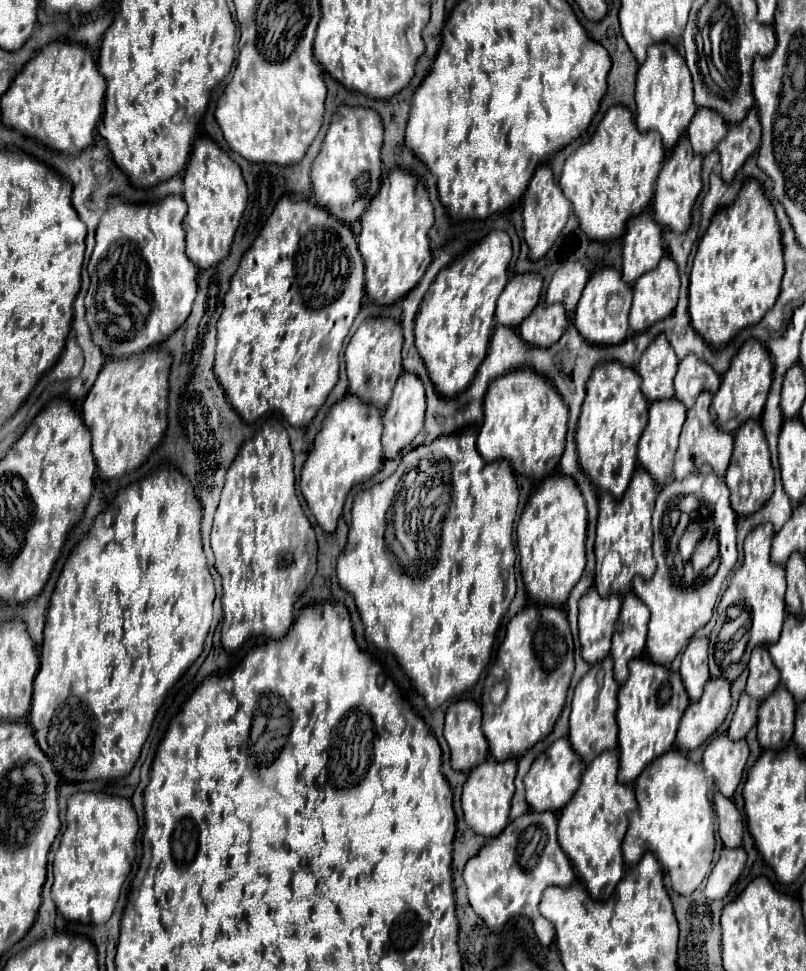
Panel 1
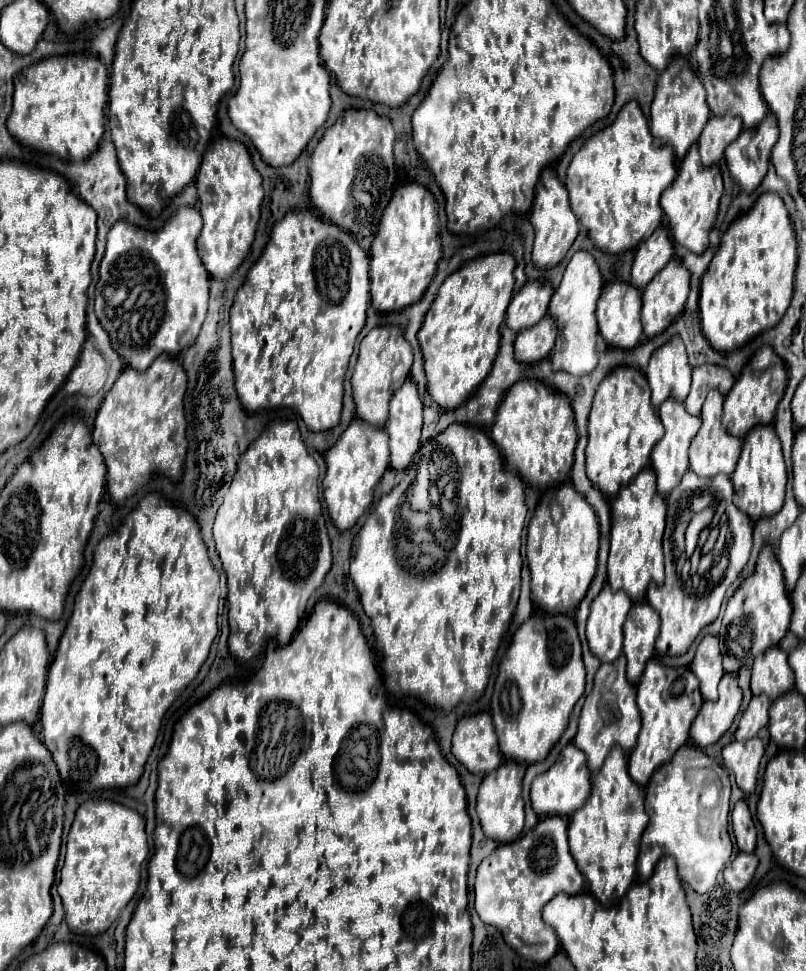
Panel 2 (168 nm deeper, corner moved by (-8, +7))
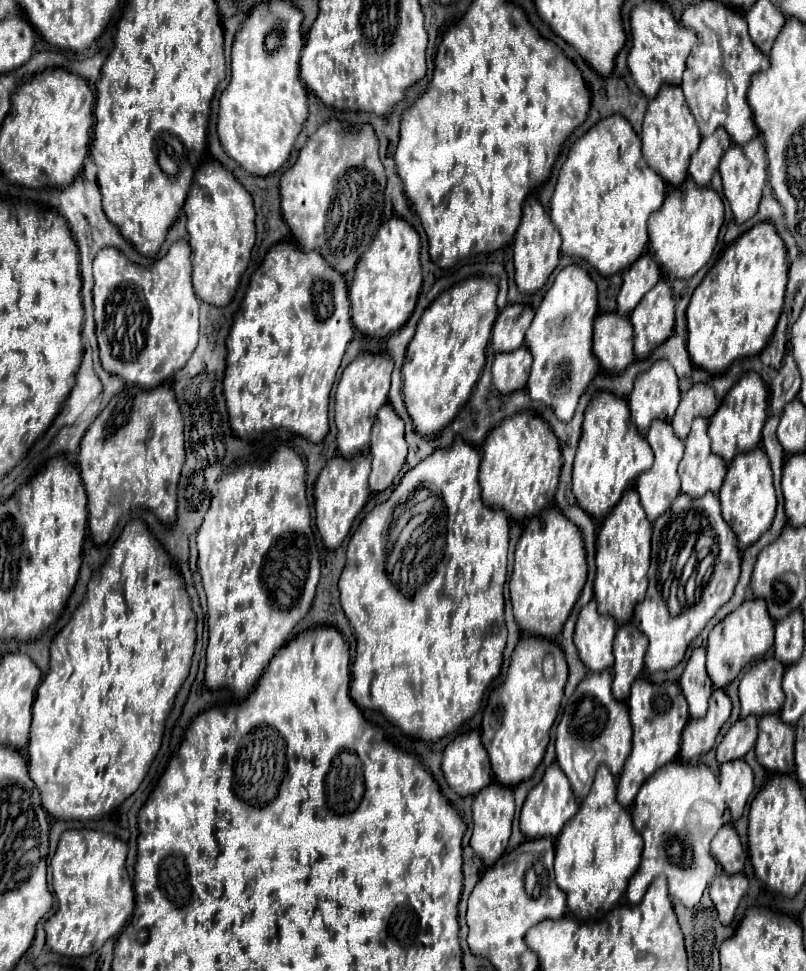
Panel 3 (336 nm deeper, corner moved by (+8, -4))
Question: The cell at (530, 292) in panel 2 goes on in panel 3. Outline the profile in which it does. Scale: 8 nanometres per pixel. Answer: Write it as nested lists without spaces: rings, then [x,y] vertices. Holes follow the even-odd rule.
[[[508,304],[492,328],[492,346],[496,352],[512,352],[524,344],[526,328],[534,318],[530,304]]]

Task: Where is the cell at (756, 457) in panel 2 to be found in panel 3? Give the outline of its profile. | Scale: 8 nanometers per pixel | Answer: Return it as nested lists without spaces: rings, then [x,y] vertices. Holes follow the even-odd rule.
[[[754,448],[752,452],[744,452],[736,456],[736,460],[732,460],[718,498],[722,504],[722,516],[736,534],[740,550],[754,544],[770,528],[776,512],[776,492],[772,484],[768,456],[764,456],[762,448]]]

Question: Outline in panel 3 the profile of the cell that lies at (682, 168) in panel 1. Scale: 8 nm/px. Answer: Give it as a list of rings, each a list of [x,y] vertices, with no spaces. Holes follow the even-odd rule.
[[[686,176],[682,186],[668,190],[662,208],[648,218],[650,252],[656,256],[656,262],[664,266],[668,276],[690,278],[710,260],[722,222],[724,206],[720,196],[712,188],[696,186],[694,180]]]

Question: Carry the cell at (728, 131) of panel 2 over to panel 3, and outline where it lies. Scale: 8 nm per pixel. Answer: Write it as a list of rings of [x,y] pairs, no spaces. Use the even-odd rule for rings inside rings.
[[[718,128],[714,134],[704,136],[698,150],[690,158],[688,172],[694,178],[696,184],[708,186],[712,174],[718,168],[718,162],[722,154],[730,148],[730,136],[724,132],[724,128]]]

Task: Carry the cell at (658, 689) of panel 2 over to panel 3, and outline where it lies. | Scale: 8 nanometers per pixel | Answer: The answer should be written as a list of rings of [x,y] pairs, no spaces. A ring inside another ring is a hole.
[[[636,678],[632,684],[632,692],[628,698],[630,722],[632,722],[632,752],[624,764],[622,774],[618,776],[618,800],[624,808],[632,806],[636,792],[642,788],[644,780],[656,772],[656,768],[672,762],[680,748],[680,734],[690,720],[686,698],[676,682],[666,684],[652,684],[644,678]]]

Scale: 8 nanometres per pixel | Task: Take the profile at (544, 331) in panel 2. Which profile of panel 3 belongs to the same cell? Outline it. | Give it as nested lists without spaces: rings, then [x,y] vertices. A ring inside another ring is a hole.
[[[520,346],[514,352],[500,352],[492,364],[492,384],[500,396],[524,388],[528,380],[528,372],[532,366],[532,354],[526,346]]]

